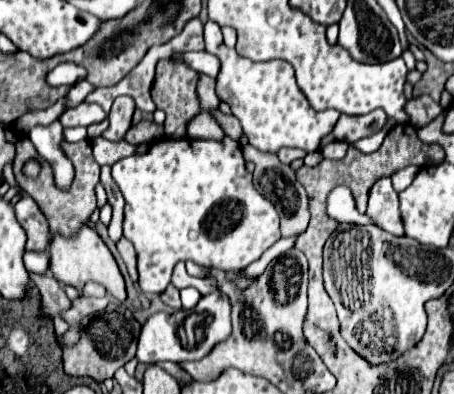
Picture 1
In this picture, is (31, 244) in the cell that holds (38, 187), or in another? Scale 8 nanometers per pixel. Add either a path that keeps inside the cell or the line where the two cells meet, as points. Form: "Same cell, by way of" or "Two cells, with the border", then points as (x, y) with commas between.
Two cells, with the border (24, 194), (33, 198), (34, 202), (38, 204), (42, 214), (48, 221), (51, 233)

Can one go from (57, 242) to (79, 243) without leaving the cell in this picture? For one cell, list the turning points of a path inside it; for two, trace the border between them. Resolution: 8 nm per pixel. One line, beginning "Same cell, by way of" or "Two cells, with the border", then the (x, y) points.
Same cell, by way of (68, 245)

